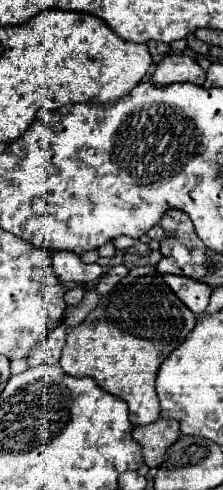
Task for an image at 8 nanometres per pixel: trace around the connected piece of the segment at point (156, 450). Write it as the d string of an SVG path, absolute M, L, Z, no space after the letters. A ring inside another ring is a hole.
M157 419L151 425L135 427L133 437L143 447L143 459L149 467L157 467L163 461L165 451L179 439L179 425L173 419Z

